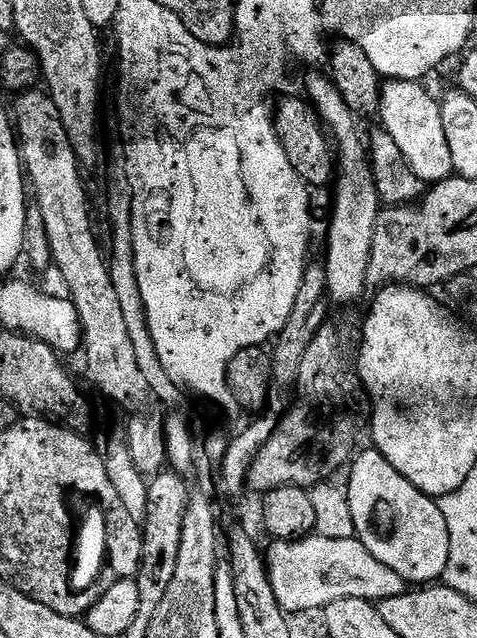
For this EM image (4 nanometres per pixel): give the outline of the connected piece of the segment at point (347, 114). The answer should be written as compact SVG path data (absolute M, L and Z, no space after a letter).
M328 76L313 77L309 81L308 100L322 119L322 122L331 134L331 140L335 146L335 186L337 194L333 197L333 222L329 225L329 250L325 253L323 264L325 278L329 287L329 299L334 306L349 305L361 297L361 292L367 289L367 271L371 263L371 243L375 239L375 227L377 215L383 208L381 196L377 193L375 178L371 168L370 158L367 156L367 145L363 140L363 133L357 130L358 118L343 101L343 95L339 93Z

